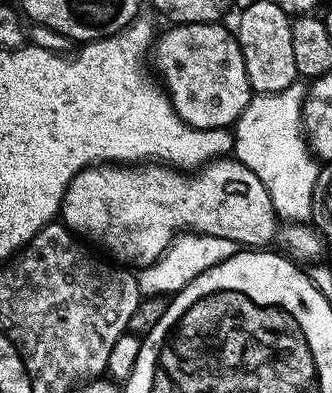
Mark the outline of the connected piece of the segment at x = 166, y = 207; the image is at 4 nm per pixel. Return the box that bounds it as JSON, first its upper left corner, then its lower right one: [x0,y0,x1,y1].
[60,159,280,267]

